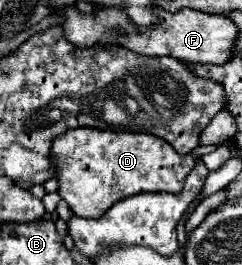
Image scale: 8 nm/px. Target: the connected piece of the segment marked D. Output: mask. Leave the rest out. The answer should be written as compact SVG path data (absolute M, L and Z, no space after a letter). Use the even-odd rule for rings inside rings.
M89 127L71 129L53 141L59 195L77 217L103 217L117 201L139 193L173 193L183 189L185 177L197 159L193 153L179 155L167 141L149 133L115 133Z

